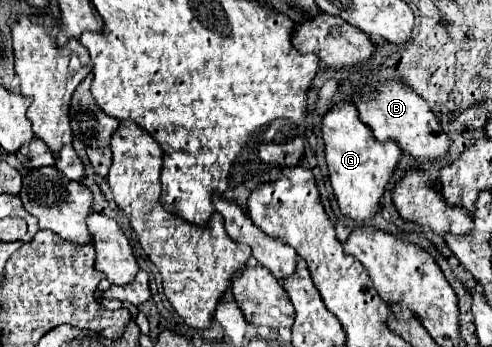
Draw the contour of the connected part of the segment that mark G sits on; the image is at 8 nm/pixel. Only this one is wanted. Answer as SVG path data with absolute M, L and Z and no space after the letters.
M348 100L332 106L322 116L322 140L326 150L330 182L342 212L354 220L366 220L374 216L374 206L380 204L386 184L390 182L390 176L402 154L400 146L394 140L378 142L372 130L360 122L356 106Z

